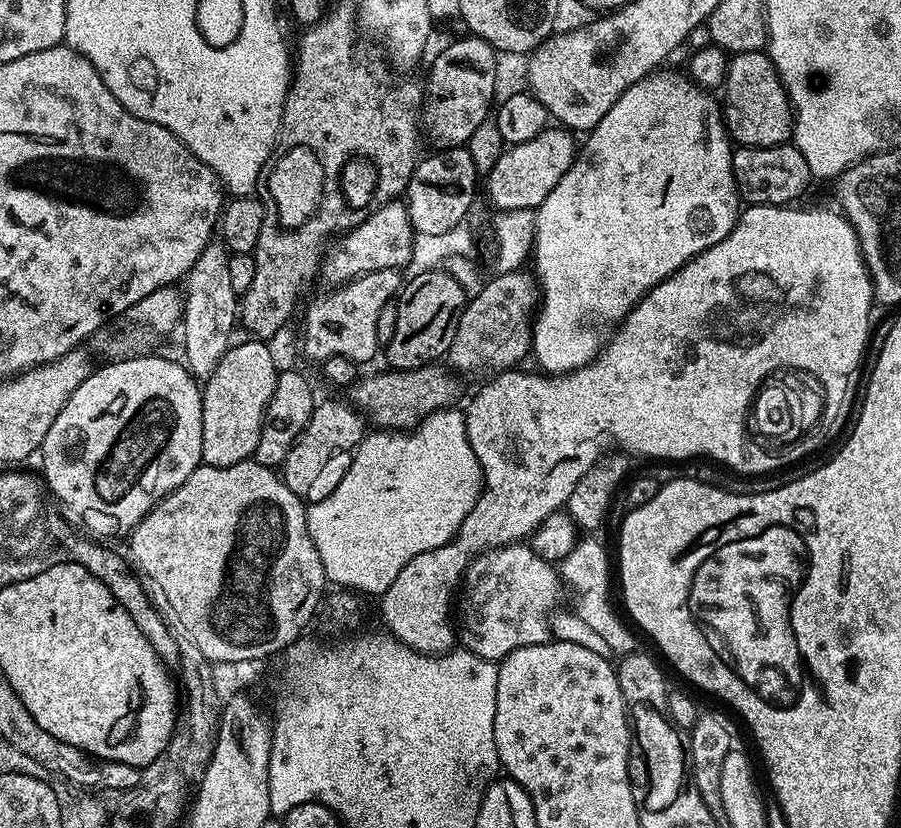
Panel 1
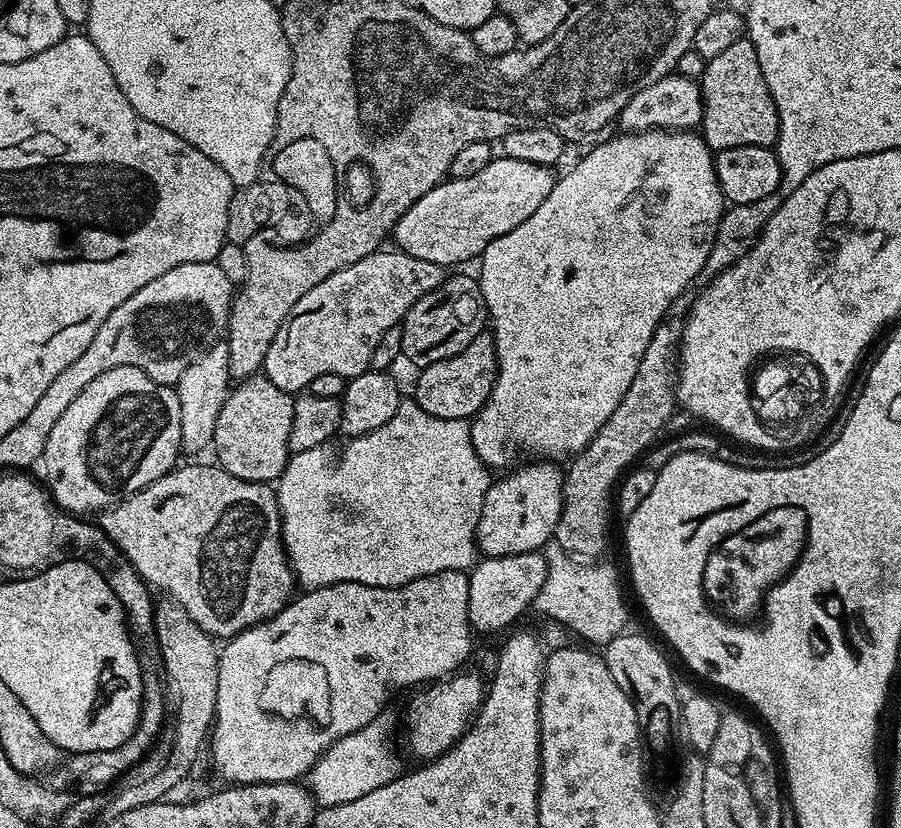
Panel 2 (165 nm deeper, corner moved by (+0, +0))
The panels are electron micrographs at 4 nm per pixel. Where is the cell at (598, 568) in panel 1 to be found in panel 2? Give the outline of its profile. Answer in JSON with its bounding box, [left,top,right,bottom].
[534,542,628,645]

